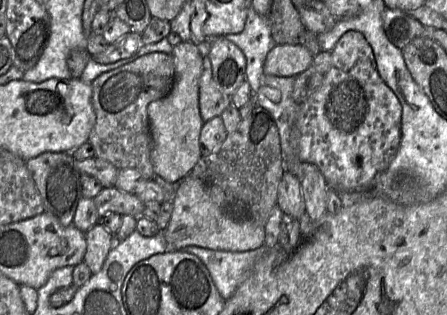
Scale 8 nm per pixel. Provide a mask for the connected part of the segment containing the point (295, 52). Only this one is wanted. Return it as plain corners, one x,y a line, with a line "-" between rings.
276,44
269,51
264,72
279,77
296,77
311,66
313,55
300,44

